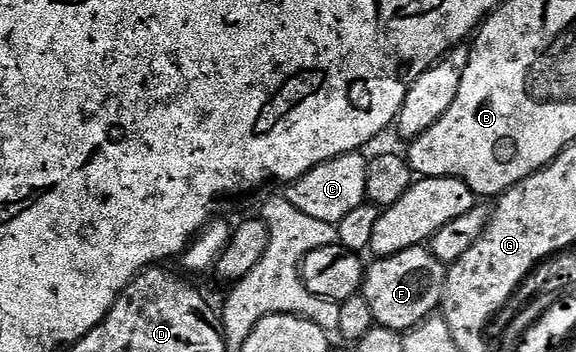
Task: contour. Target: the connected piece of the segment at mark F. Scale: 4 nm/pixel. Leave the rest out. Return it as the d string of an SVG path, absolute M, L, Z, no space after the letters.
M414 245L392 257L380 257L366 266L362 297L373 310L376 326L406 334L442 306L448 266L438 261L423 245Z

